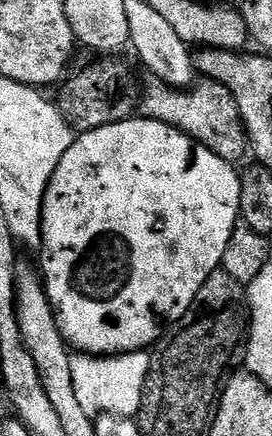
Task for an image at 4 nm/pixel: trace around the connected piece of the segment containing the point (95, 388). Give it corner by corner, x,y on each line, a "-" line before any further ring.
123,352
116,356
71,355
72,381
81,409
90,417
107,416
137,417
146,389
146,375
150,373
151,353

